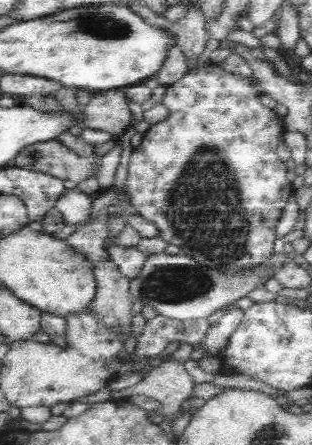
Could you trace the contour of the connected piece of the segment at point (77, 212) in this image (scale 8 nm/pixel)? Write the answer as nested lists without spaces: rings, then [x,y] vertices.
[[[77,187],[65,189],[56,201],[55,208],[68,226],[87,221],[92,210],[93,198]]]

